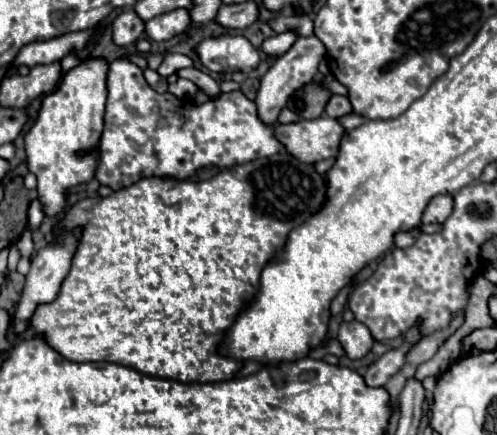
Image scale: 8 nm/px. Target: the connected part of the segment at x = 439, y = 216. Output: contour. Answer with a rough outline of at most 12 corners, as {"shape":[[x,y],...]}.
{"shape":[[450,195],[430,199],[422,223],[444,223],[452,213]]}

